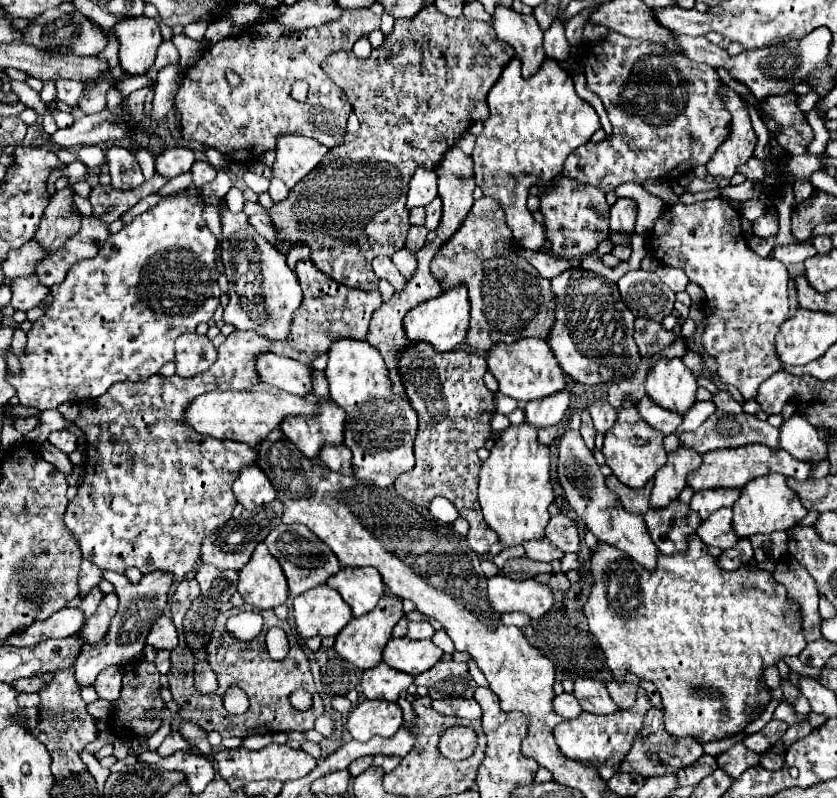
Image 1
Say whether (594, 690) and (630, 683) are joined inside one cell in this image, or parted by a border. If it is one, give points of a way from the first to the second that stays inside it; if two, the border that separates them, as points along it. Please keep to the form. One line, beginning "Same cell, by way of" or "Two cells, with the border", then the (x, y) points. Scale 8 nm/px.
Two cells, with the border (604, 681), (605, 688), (607, 688), (609, 696), (611, 696), (613, 702), (615, 702), (615, 704), (617, 704), (619, 708)

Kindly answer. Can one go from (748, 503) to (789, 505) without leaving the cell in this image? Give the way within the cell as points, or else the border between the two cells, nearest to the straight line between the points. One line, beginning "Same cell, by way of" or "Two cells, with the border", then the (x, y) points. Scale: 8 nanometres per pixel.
Same cell, by way of (748, 508), (756, 504)

